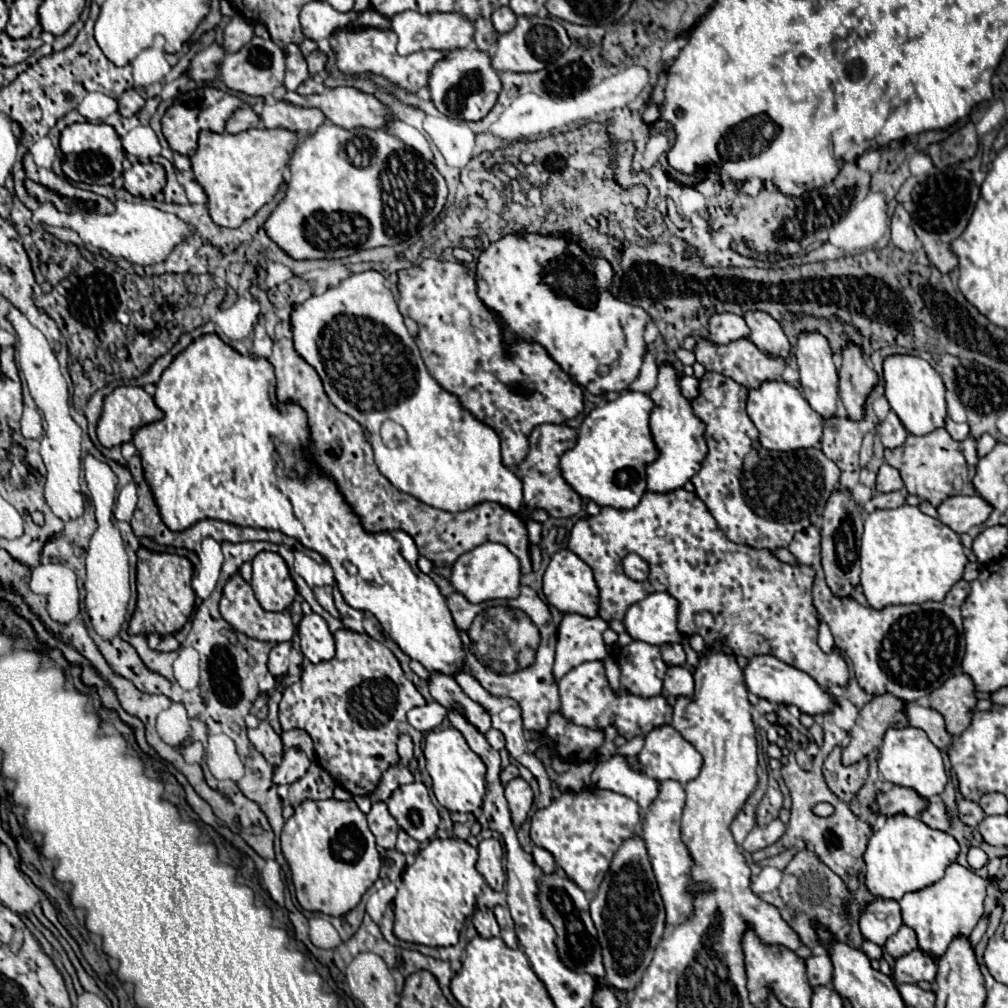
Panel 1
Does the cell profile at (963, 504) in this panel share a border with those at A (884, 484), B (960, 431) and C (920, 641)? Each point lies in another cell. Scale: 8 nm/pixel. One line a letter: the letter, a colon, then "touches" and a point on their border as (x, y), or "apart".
A: apart
B: apart
C: apart

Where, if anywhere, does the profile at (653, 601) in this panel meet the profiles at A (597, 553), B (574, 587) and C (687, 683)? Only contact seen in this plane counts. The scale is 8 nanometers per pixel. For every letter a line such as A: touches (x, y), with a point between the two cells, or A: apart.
A: touches (660, 591)
B: apart
C: apart

